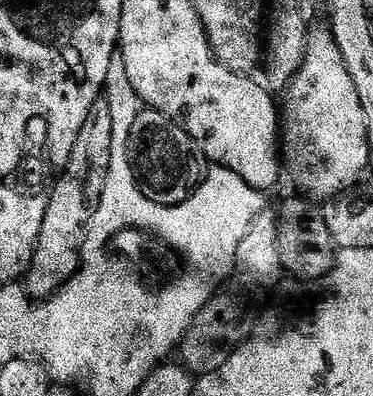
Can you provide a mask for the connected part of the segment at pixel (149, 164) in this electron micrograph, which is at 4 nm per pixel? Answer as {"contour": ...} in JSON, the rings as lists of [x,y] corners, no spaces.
{"contour":[[[144,109],[139,113],[126,142],[126,155],[144,197],[160,205],[171,207],[183,203],[204,178],[204,159],[194,138],[173,119],[159,111]]]}

